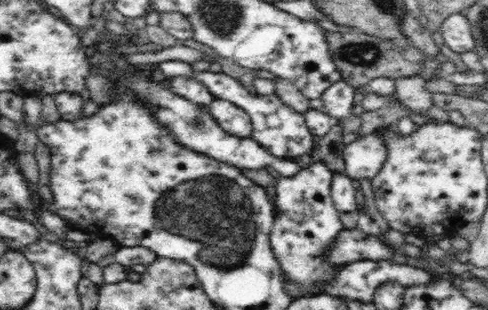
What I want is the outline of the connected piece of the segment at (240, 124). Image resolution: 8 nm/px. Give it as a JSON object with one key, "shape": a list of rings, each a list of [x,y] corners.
{"shape":[[[214,99],[208,105],[208,112],[212,113],[216,122],[226,132],[234,133],[236,137],[250,137],[252,133],[252,122],[246,112],[224,99]]]}

